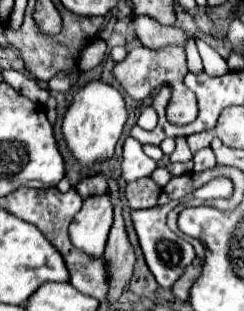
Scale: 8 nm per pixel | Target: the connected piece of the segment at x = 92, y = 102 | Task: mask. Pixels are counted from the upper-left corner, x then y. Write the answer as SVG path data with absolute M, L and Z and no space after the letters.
M90 81L74 91L74 99L62 121L62 139L80 167L94 167L96 161L108 161L114 155L124 123L126 107L122 93L102 81Z

